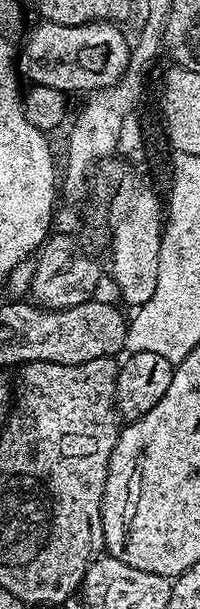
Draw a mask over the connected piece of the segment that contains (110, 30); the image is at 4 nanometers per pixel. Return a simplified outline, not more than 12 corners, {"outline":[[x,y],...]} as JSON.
{"outline":[[44,20],[17,69],[68,95],[115,85],[129,41],[118,24]]}

